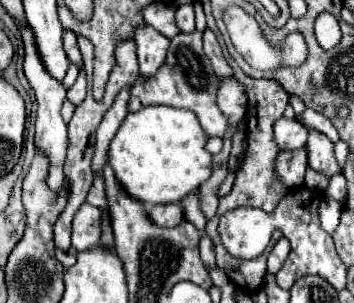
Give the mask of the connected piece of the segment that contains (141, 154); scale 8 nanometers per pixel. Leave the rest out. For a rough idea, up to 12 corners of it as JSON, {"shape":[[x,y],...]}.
{"shape":[[193,111],[127,113],[109,165],[131,199],[177,203],[211,177]]}

